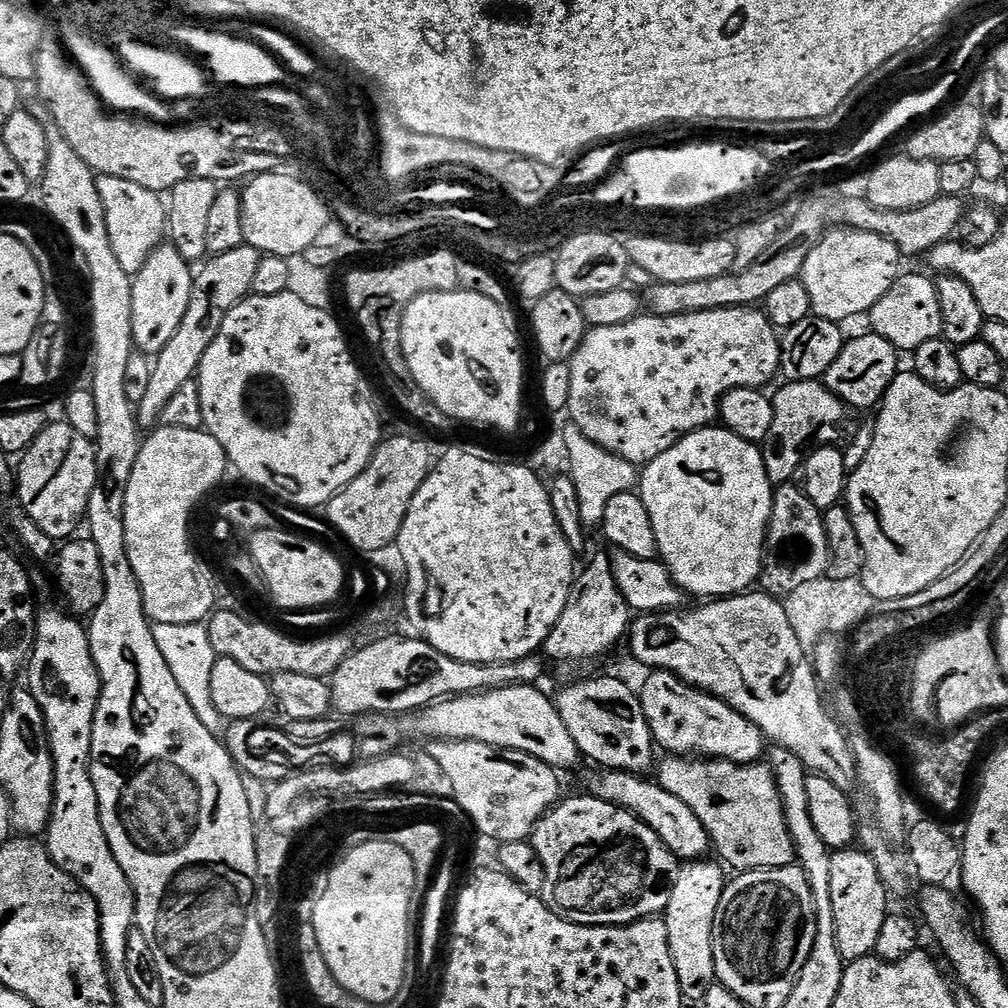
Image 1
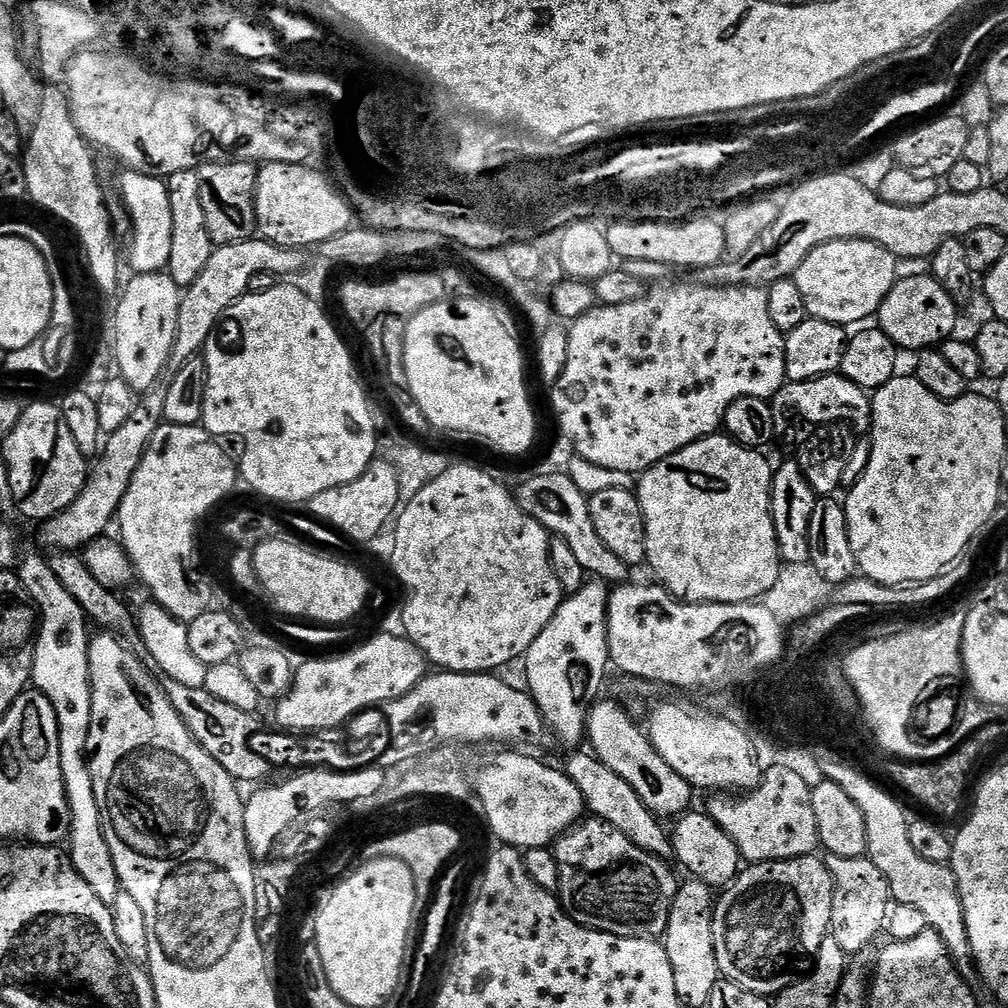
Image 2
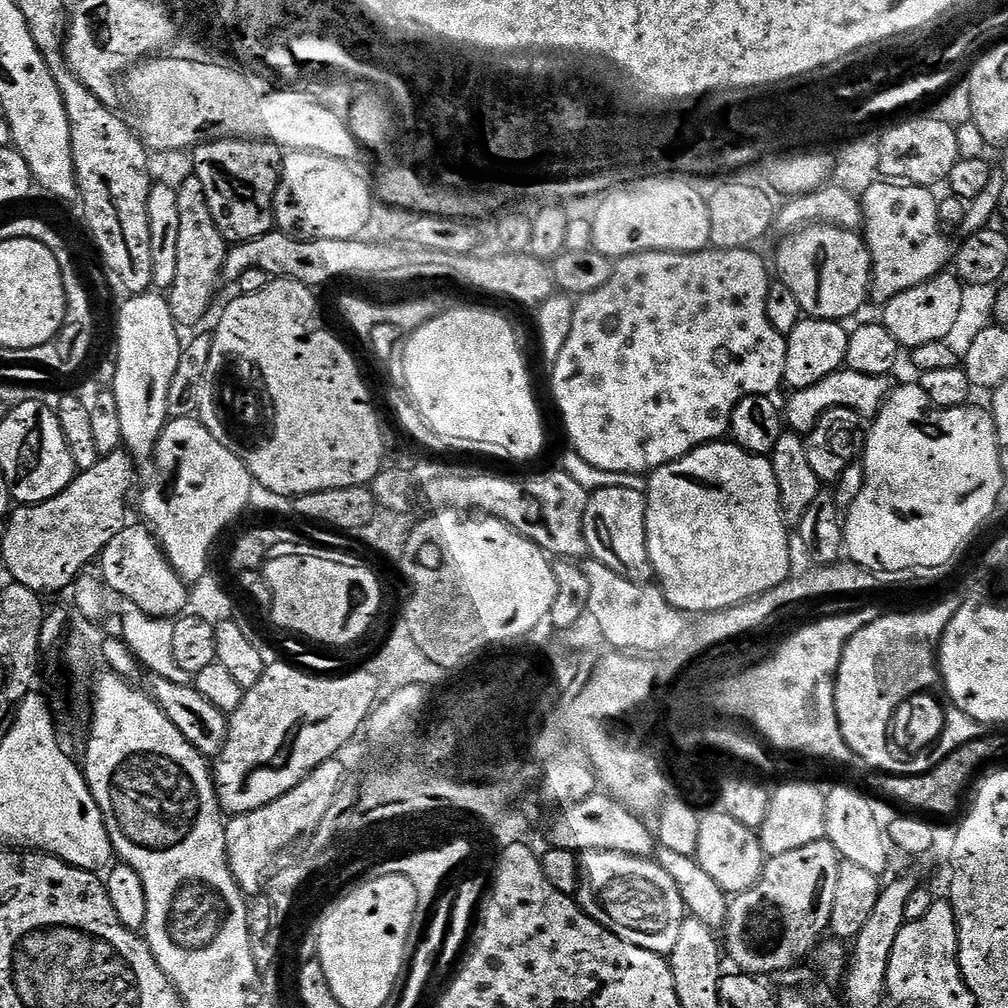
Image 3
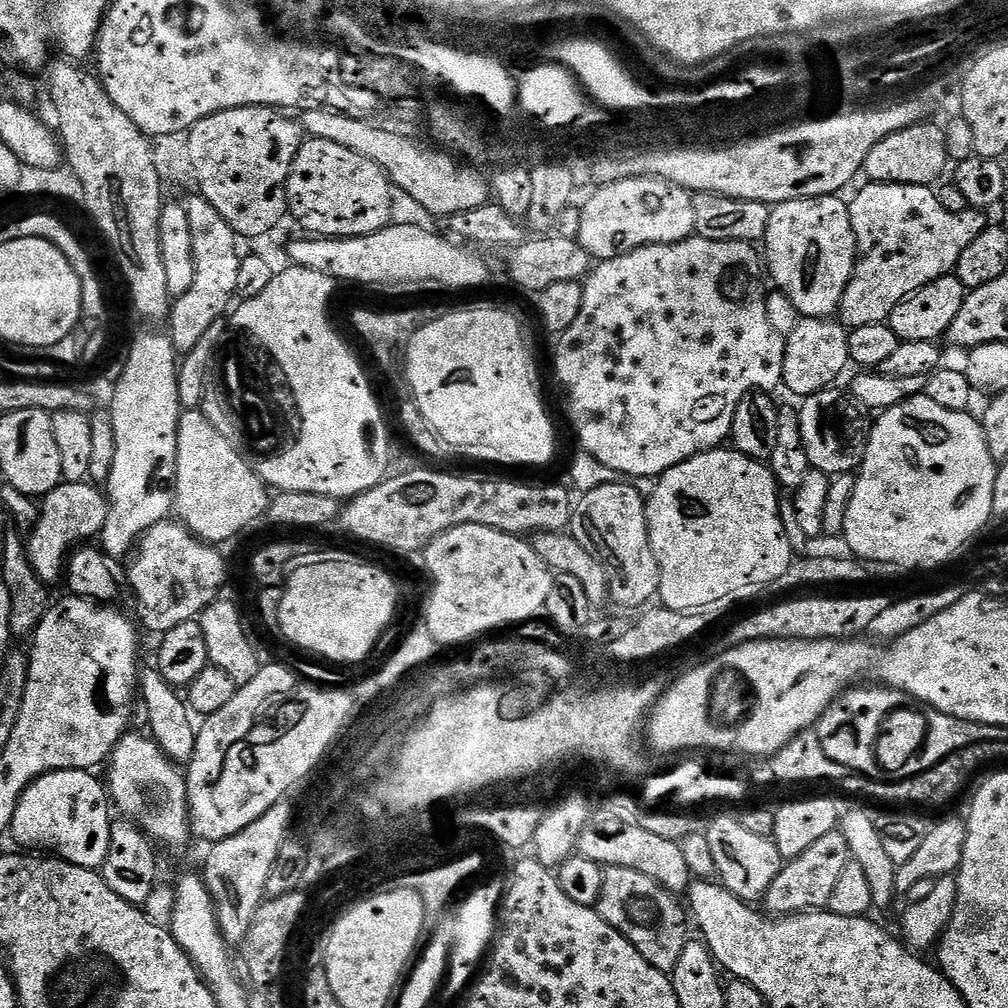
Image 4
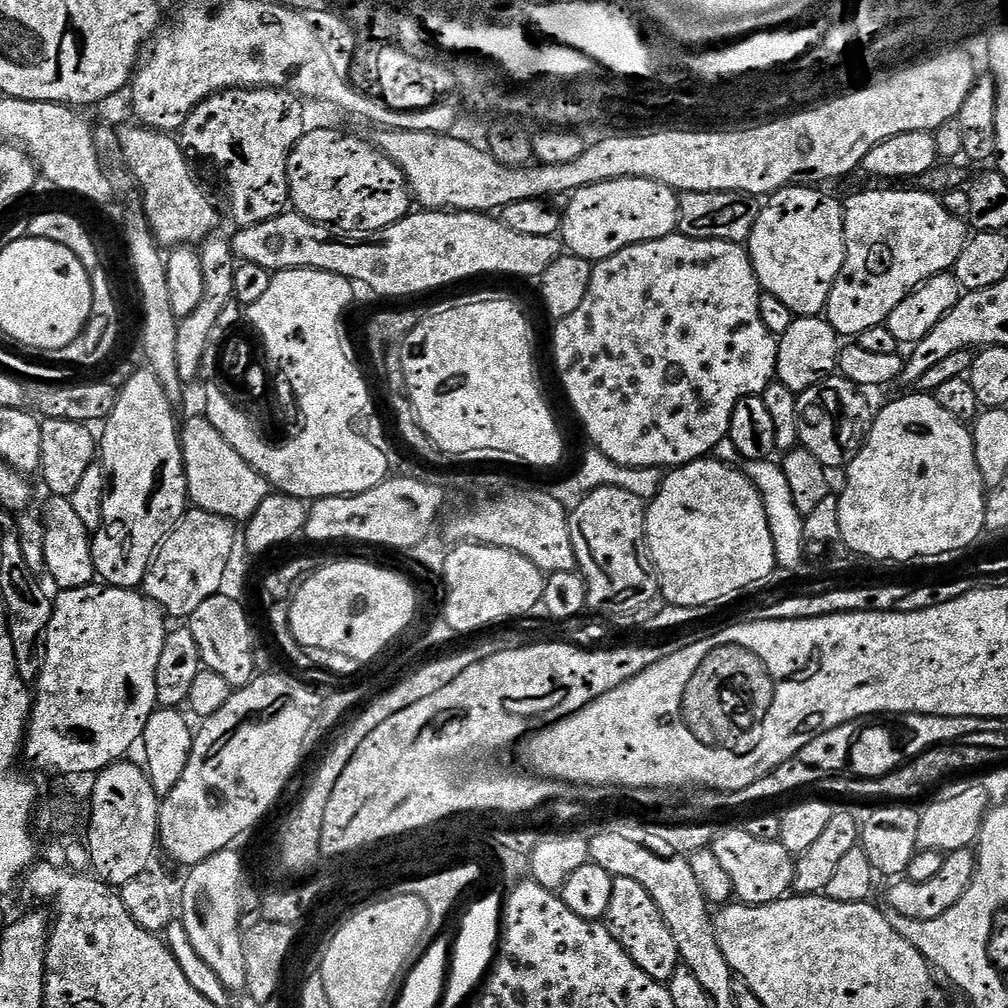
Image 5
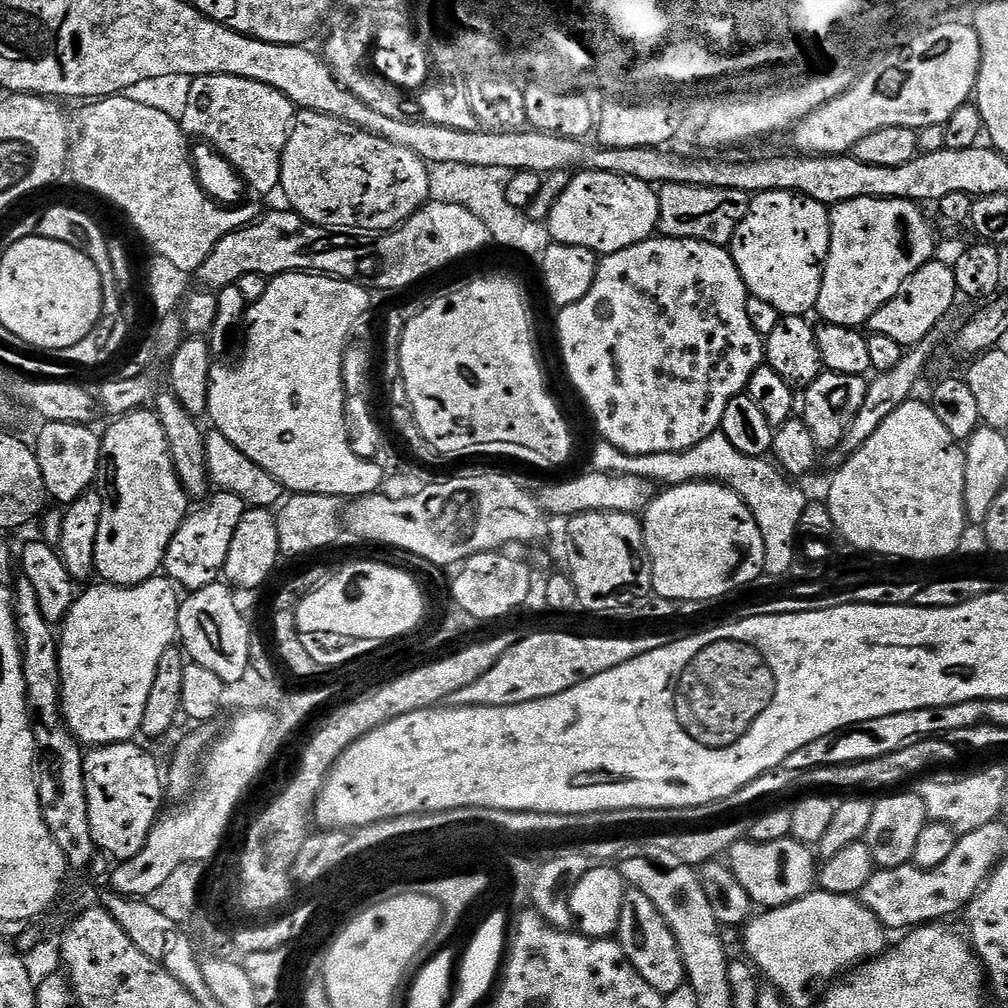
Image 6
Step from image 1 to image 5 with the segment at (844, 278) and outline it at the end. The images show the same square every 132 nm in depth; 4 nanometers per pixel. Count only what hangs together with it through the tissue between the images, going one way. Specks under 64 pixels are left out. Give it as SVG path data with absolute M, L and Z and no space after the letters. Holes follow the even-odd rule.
M789 186L773 192L763 201L754 230L746 242L748 256L752 259L754 274L761 289L774 298L786 302L795 316L818 316L827 309L830 290L842 270L846 254L844 241L844 205L827 196L816 186Z

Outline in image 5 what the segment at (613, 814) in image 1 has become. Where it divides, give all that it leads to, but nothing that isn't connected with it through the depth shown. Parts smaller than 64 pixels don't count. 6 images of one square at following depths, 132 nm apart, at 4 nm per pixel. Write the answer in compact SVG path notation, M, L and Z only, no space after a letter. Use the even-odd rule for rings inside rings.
M634 878L614 879L614 894L610 898L606 923L626 954L630 954L636 965L650 974L650 978L667 982L681 967L680 951L674 942L674 934L670 934L670 926L666 926L654 898L646 892L646 886L634 882Z

